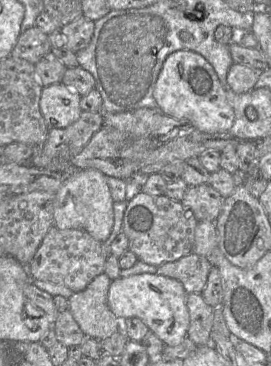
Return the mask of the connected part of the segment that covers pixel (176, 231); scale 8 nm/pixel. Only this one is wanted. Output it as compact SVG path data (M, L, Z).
M140 192L127 201L122 230L129 241L129 250L138 260L159 267L174 262L193 251L195 230L198 221L192 211L181 202L164 194L153 196Z

